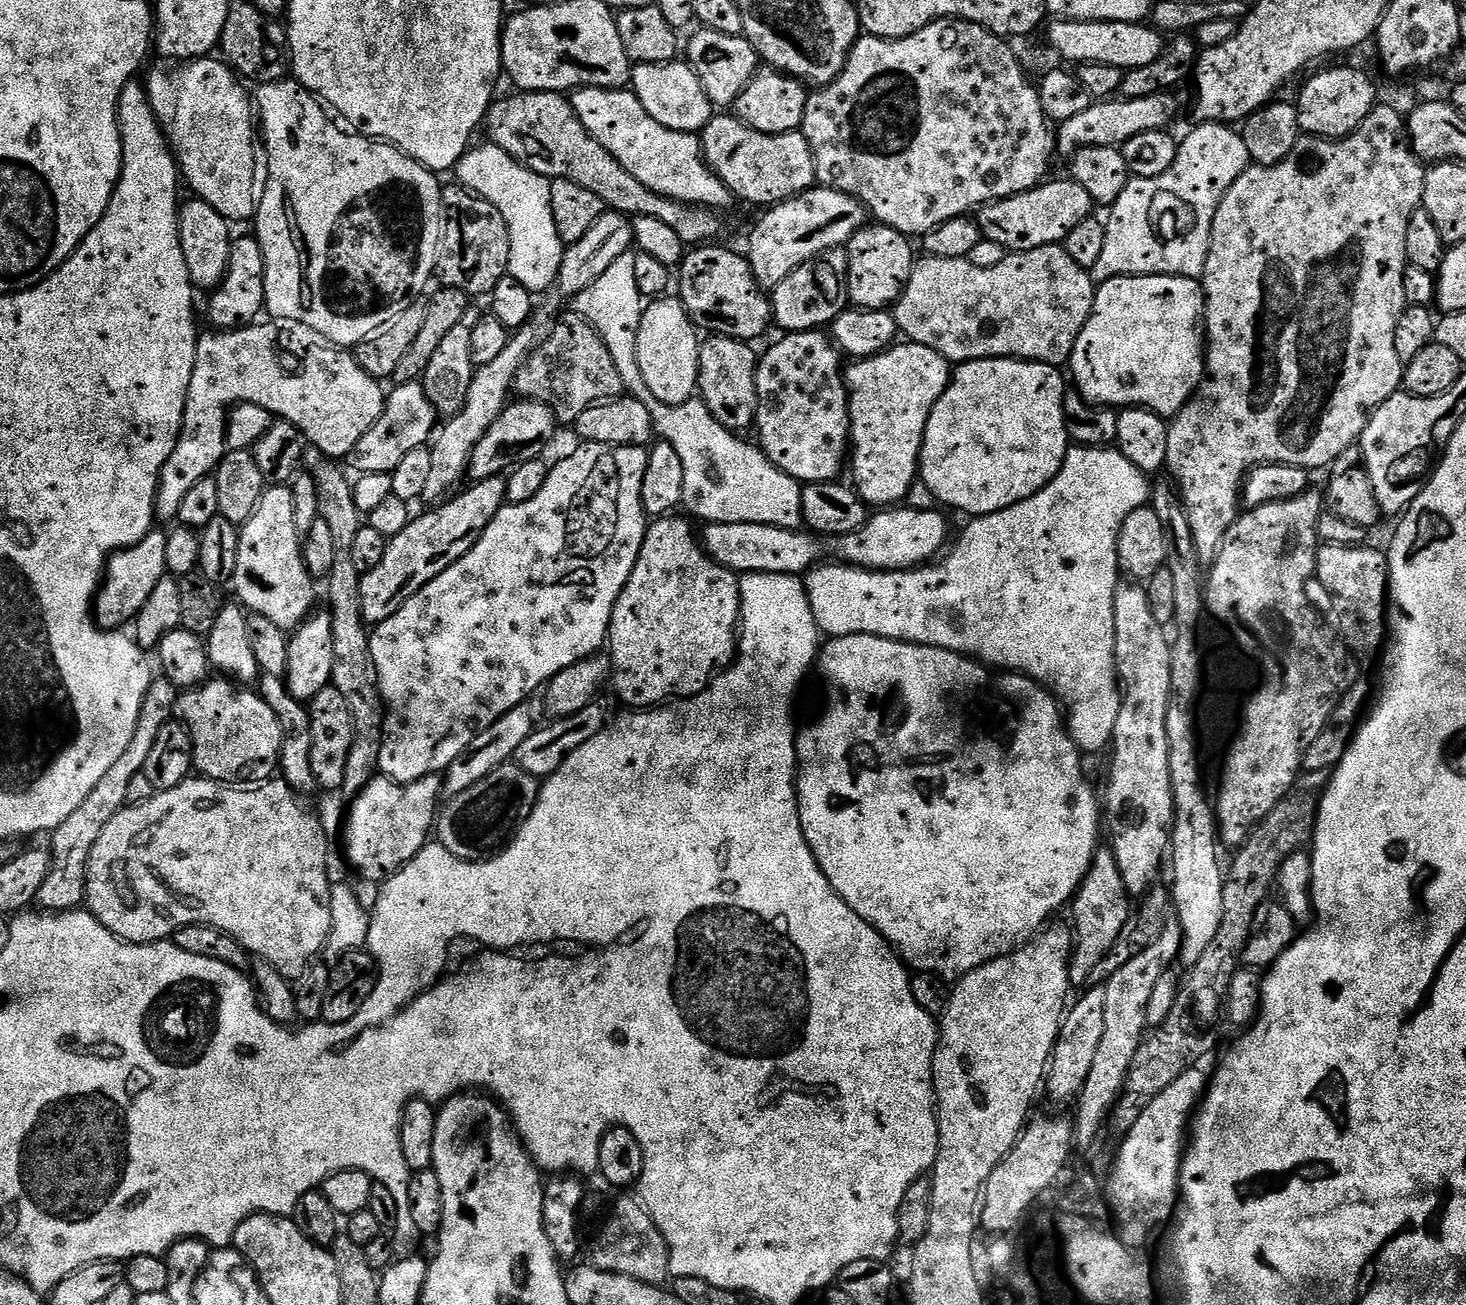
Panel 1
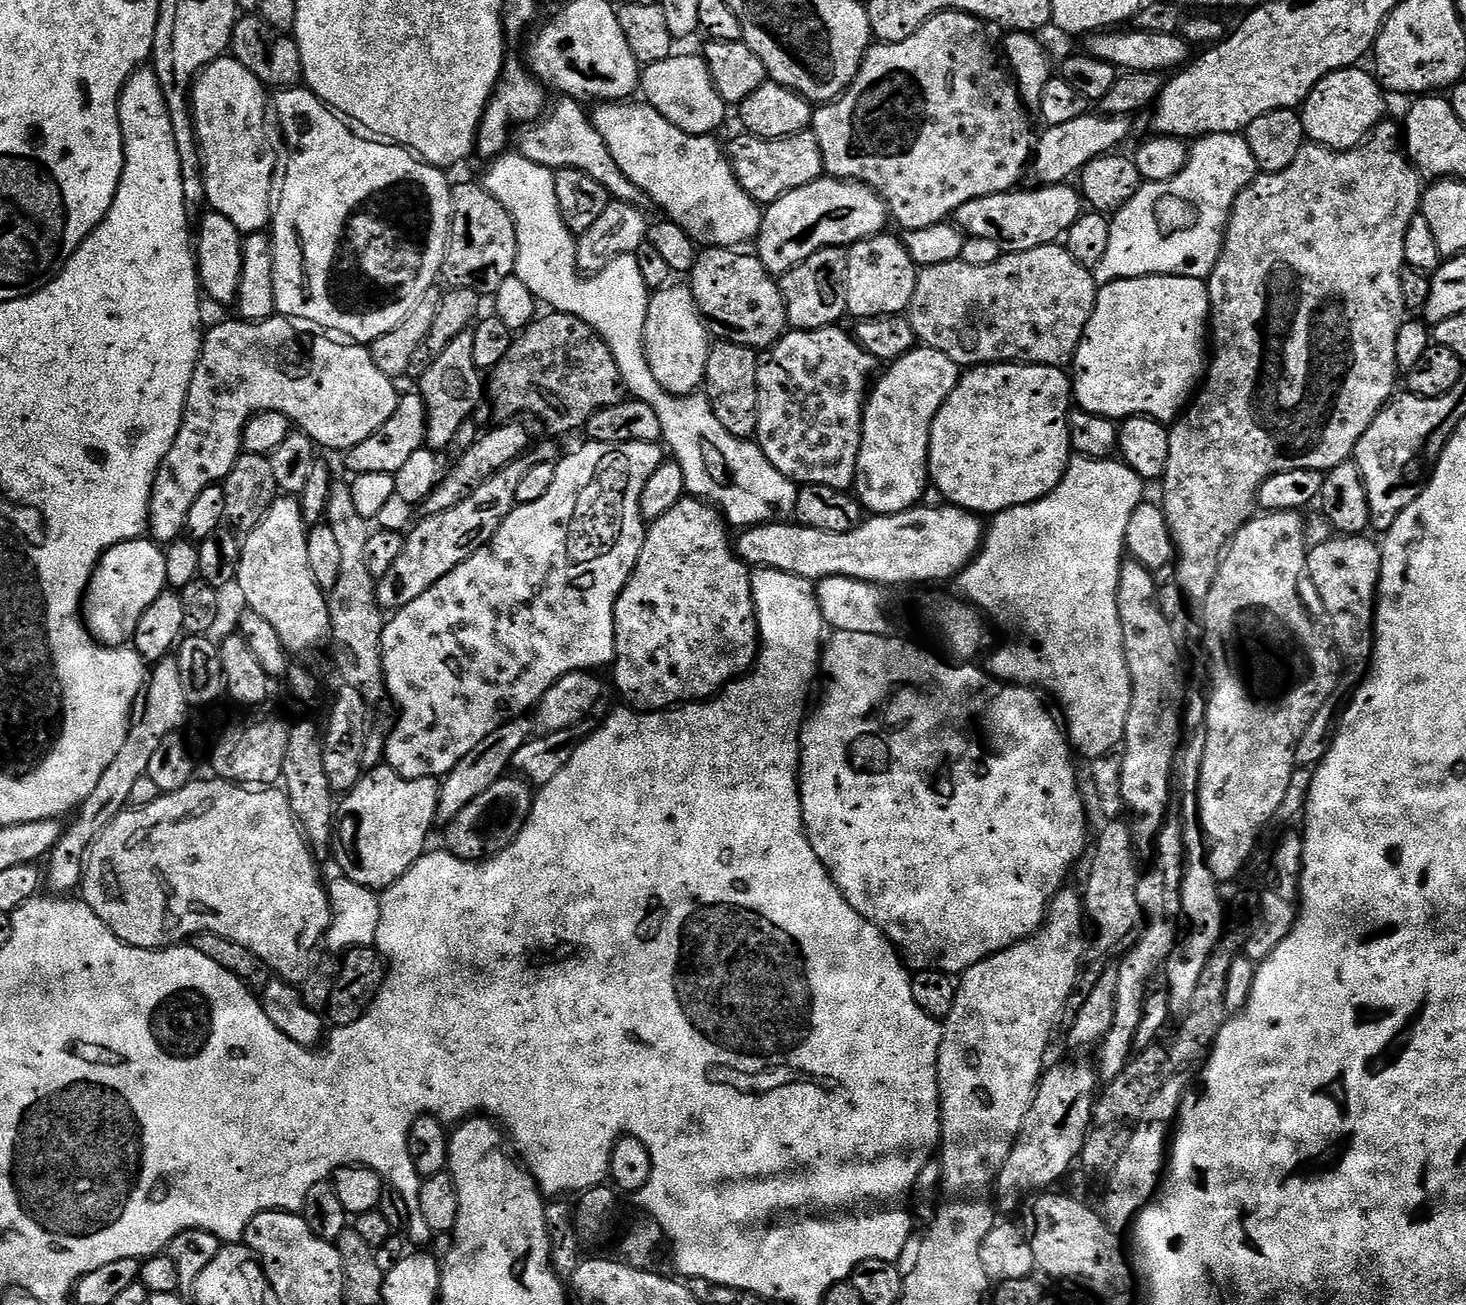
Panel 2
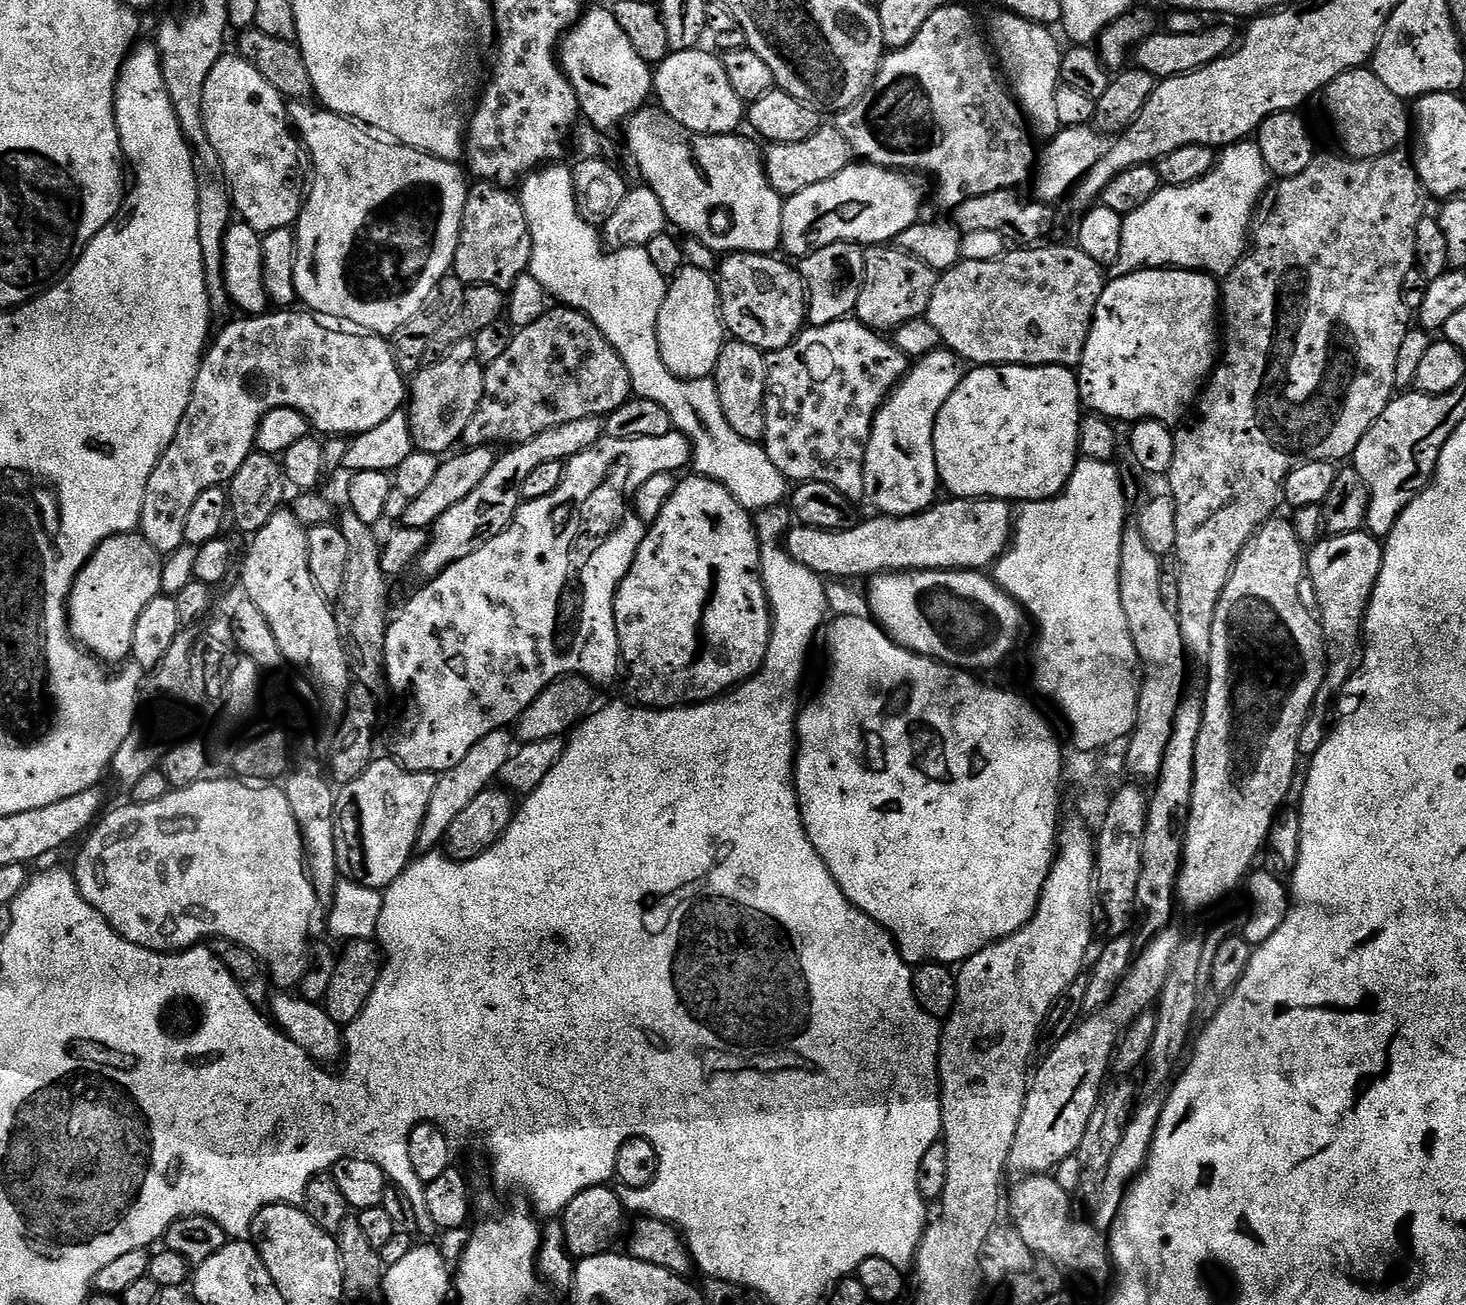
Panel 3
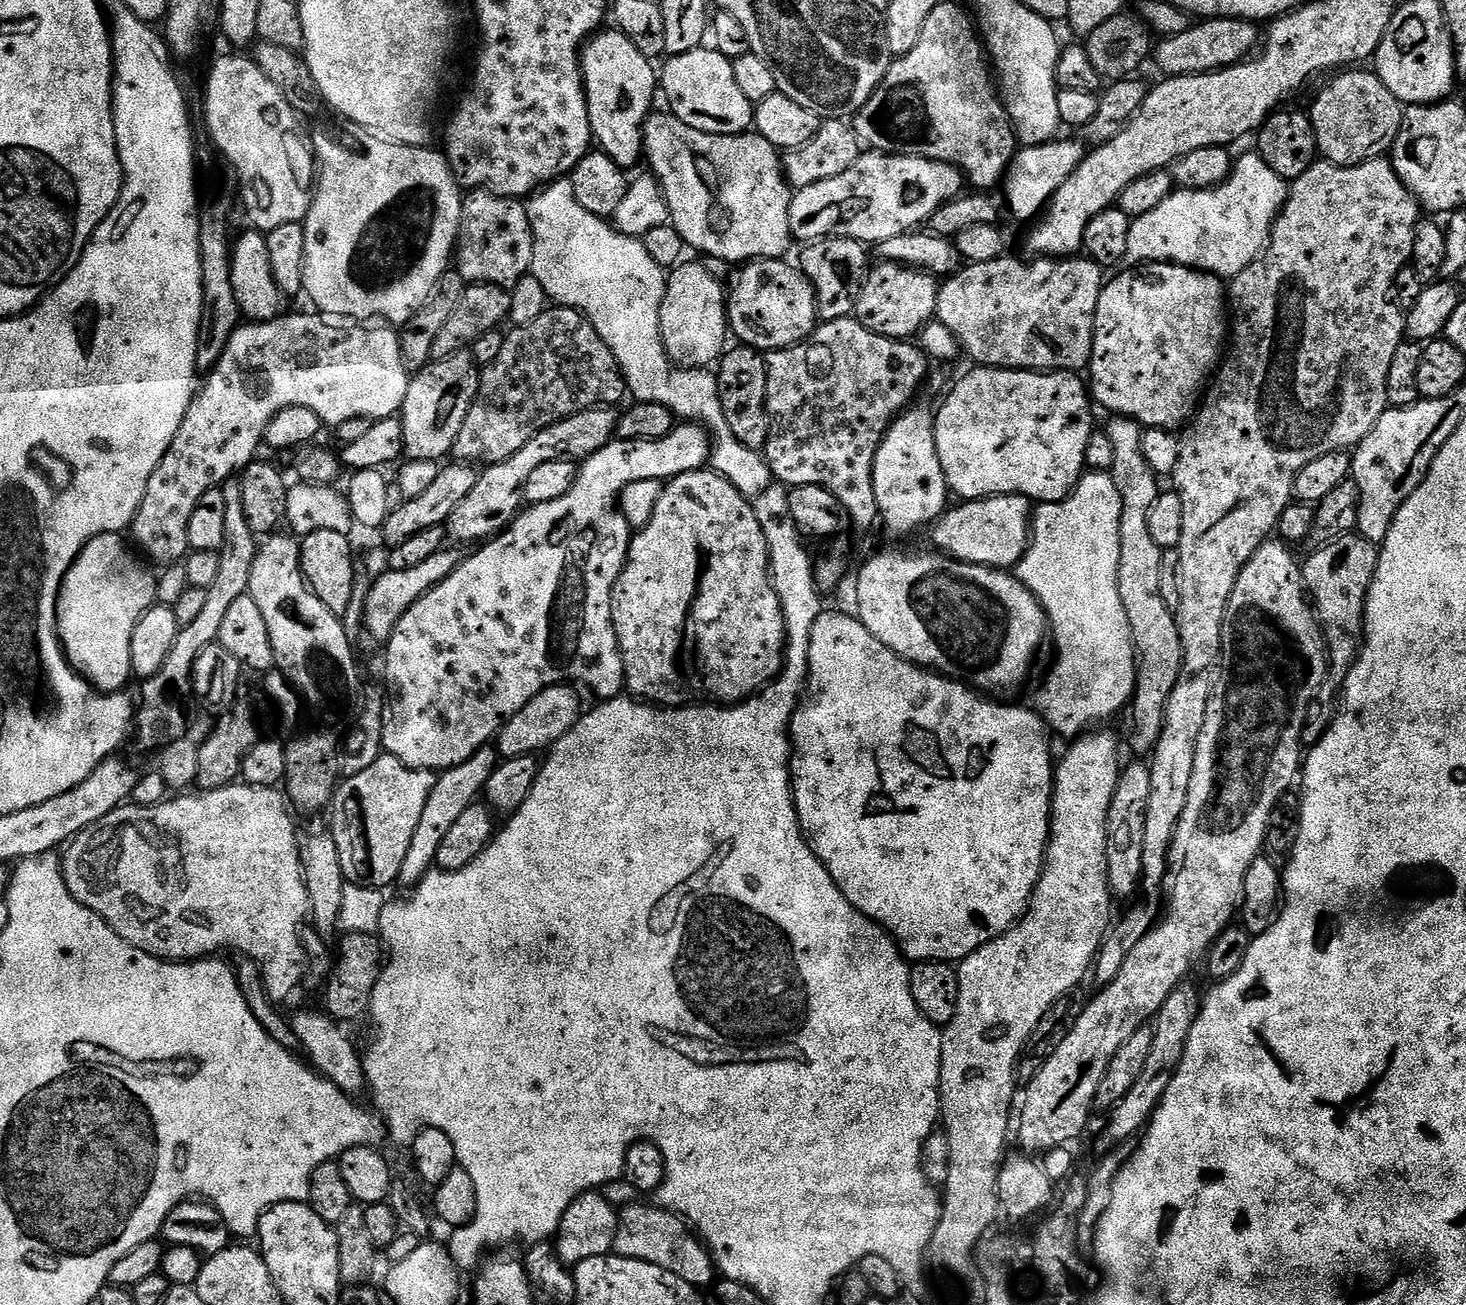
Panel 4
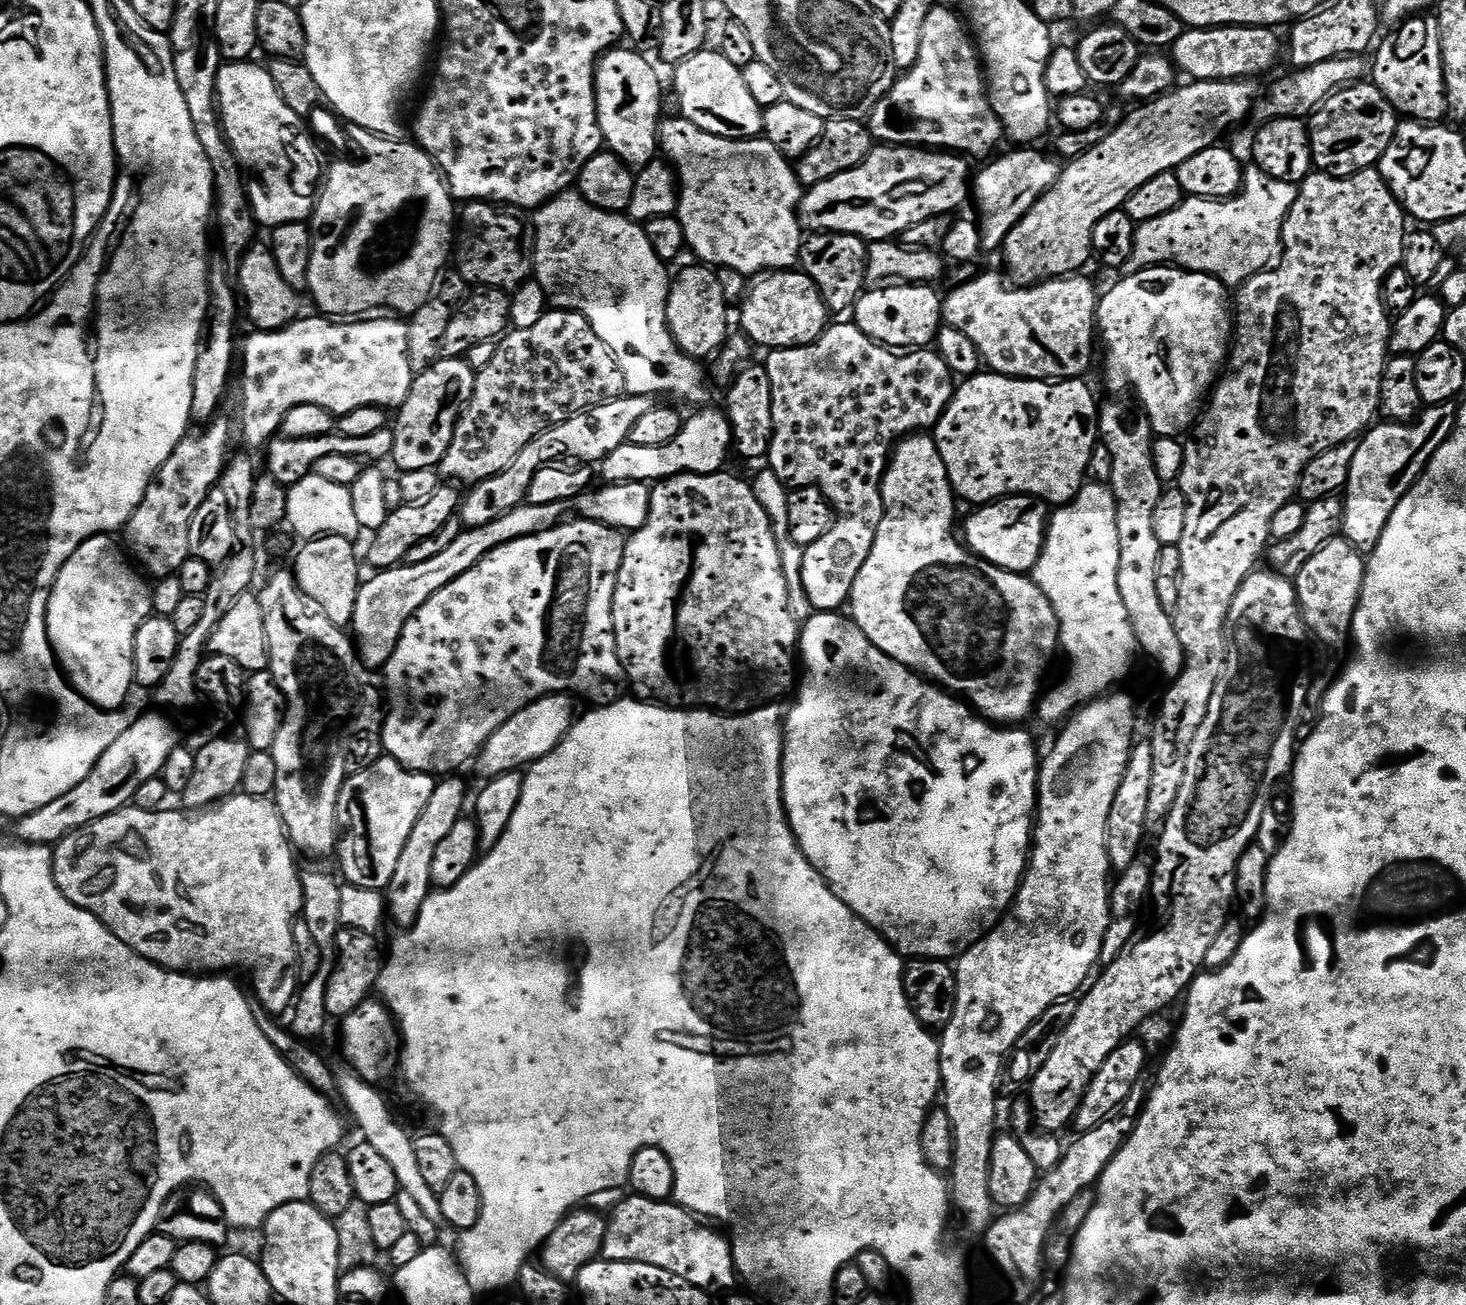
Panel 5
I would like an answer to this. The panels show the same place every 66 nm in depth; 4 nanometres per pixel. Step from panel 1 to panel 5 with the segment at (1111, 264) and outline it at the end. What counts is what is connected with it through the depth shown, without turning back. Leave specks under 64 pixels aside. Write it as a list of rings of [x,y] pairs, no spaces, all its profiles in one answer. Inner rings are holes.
[[[1249,167],[1244,173],[1244,186],[1226,200],[1208,200],[1204,196],[1188,196],[1170,214],[1147,220],[1139,225],[1134,238],[1132,257],[1127,267],[1132,270],[1166,264],[1187,268],[1190,272],[1210,272],[1229,286],[1239,286],[1254,274],[1265,271],[1277,259],[1282,248],[1282,230],[1296,201],[1297,185],[1274,178],[1261,168]]]

